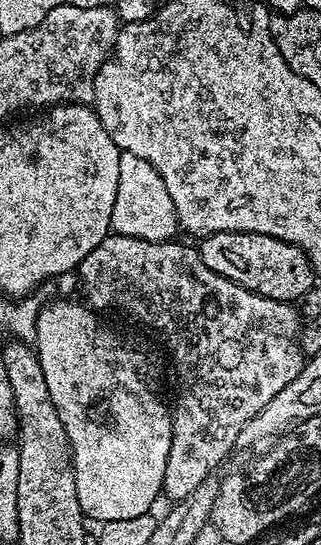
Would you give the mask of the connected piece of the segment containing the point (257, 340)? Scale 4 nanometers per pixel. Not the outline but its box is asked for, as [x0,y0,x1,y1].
[77,232,305,503]

